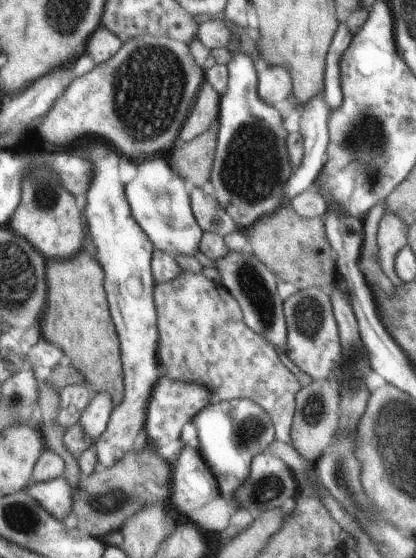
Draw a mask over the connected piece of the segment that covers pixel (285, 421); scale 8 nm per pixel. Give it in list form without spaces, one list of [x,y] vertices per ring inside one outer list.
[[[183,271],[175,280],[157,284],[160,310],[160,357],[171,380],[210,385],[215,401],[248,398],[271,417],[275,439],[291,443],[296,397],[302,387],[282,364],[274,346],[252,331],[232,293],[204,274]]]

